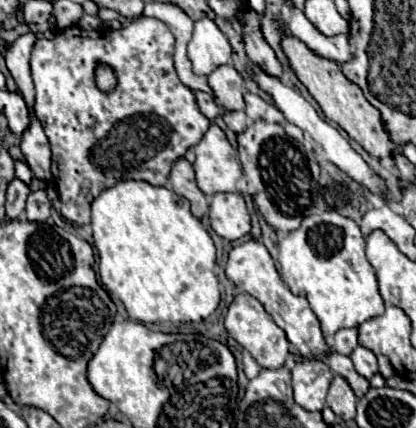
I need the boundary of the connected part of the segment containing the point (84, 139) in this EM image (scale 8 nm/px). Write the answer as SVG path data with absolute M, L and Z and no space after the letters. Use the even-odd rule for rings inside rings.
M144 16L120 30L80 30L80 26L70 26L56 32L52 40L36 40L30 58L36 88L34 112L50 140L52 178L62 202L60 212L68 222L78 226L90 224L92 200L106 188L112 188L114 182L144 180L152 186L164 186L172 162L182 158L190 146L196 146L204 130L208 130L210 120L198 110L194 92L178 80L172 54L174 38L168 26ZM96 64L114 68L118 76L114 92L104 94L98 90L94 82Z

